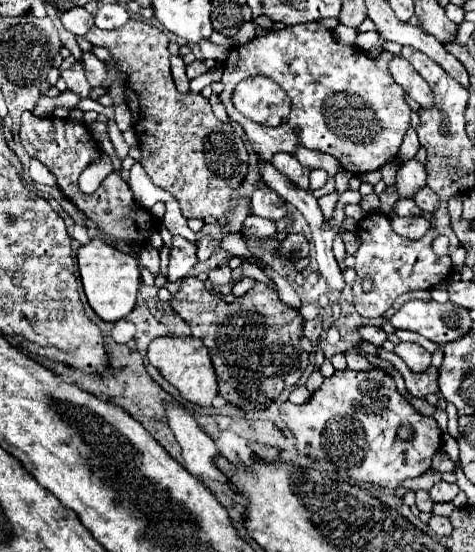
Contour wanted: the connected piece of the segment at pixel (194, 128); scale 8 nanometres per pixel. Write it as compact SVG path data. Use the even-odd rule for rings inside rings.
M129 19L123 27L111 31L91 27L85 39L91 45L107 47L125 77L125 95L141 147L141 165L149 179L179 201L187 219L205 219L209 215L221 219L229 213L231 199L249 171L247 149L235 129L213 115L207 99L199 93L183 95L177 91L169 69L171 53L165 31Z

